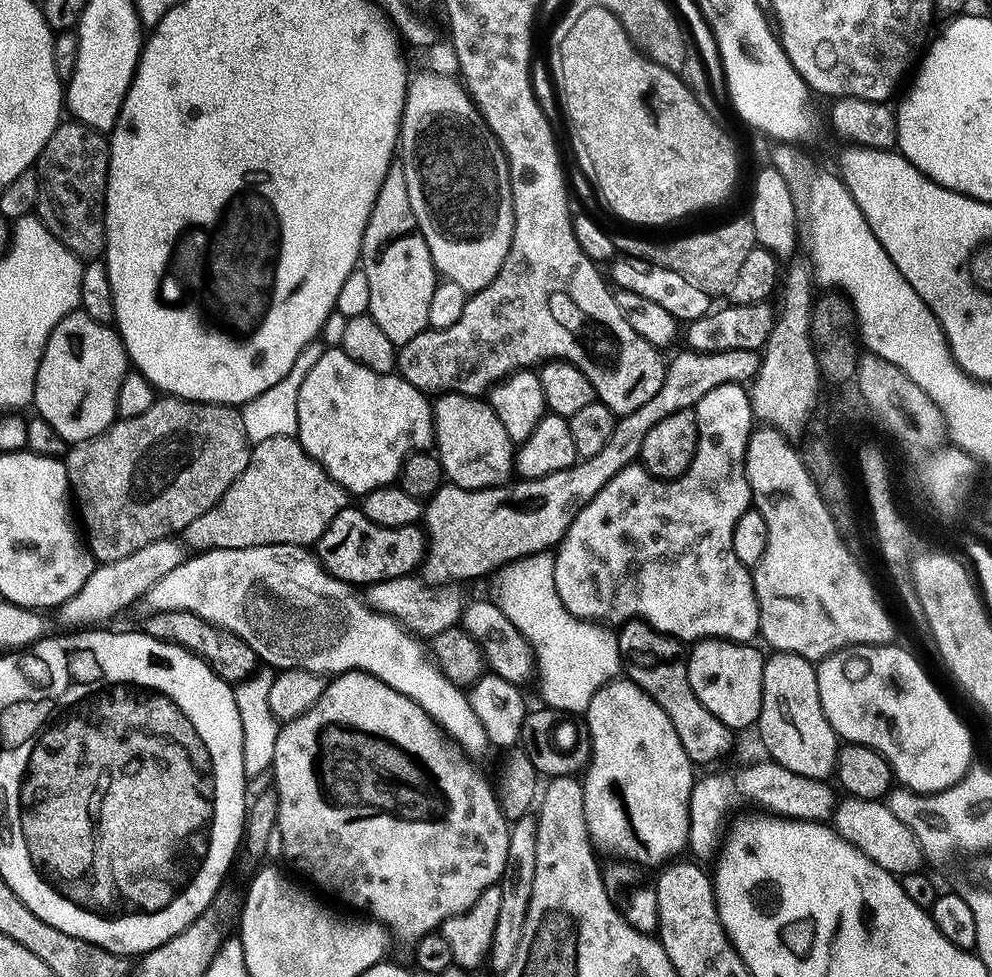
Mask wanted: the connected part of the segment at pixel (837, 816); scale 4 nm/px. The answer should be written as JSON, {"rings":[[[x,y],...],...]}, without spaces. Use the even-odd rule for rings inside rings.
{"rings":[[[848,796],[839,804],[840,801],[835,805],[830,820],[841,838],[853,844],[862,854],[866,854],[866,858],[882,866],[882,870],[891,872],[897,878],[904,876],[907,872],[921,871],[923,864],[920,863],[923,862],[924,856],[926,857],[925,849],[921,848],[910,826],[894,818],[887,803]]]}

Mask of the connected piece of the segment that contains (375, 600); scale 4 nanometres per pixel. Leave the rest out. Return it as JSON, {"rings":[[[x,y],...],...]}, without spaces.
{"rings":[[[415,575],[399,576],[367,585],[366,599],[369,606],[383,616],[393,616],[413,636],[431,638],[442,634],[442,630],[450,630],[461,623],[466,599],[464,600],[463,594],[456,588],[459,587],[425,584],[423,579]]]}

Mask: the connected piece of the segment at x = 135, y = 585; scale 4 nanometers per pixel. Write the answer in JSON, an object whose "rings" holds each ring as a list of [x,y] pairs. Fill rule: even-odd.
{"rings":[[[168,537],[152,542],[149,546],[144,546],[134,554],[116,562],[99,563],[78,594],[74,594],[60,605],[56,615],[64,625],[68,626],[67,628],[84,628],[105,623],[104,620],[126,609],[135,601],[137,603],[148,592],[150,586],[154,586],[154,583],[160,581],[185,559],[185,547],[177,539]]]}

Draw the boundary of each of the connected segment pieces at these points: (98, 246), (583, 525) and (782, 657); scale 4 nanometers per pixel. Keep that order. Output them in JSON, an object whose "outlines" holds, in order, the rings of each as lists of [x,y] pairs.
{"outlines":[[[[78,120],[61,122],[36,159],[38,178],[36,215],[48,230],[81,261],[87,262],[104,253],[104,198],[108,185],[110,140]]],[[[744,384],[714,386],[714,390],[710,390],[710,394],[706,394],[706,398],[702,398],[702,402],[696,404],[694,411],[698,422],[698,446],[688,469],[673,480],[660,480],[649,474],[643,464],[637,462],[626,466],[616,474],[576,515],[570,530],[555,549],[554,586],[558,590],[558,598],[562,598],[562,606],[566,606],[566,610],[570,610],[570,614],[574,614],[580,620],[599,622],[605,626],[619,626],[627,620],[645,620],[650,626],[654,626],[654,630],[664,632],[681,642],[734,640],[738,644],[746,644],[757,639],[760,631],[760,615],[752,572],[749,565],[743,564],[738,554],[734,554],[734,526],[738,526],[738,518],[749,512],[752,504],[752,491],[744,469],[748,439],[754,431],[752,398]]],[[[773,651],[762,670],[760,740],[775,763],[802,774],[802,778],[827,781],[836,770],[836,753],[842,744],[822,710],[816,685],[816,664],[793,652]]]]}

